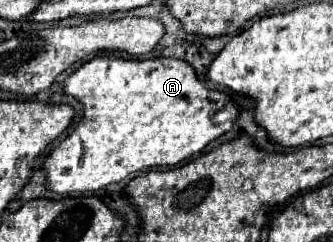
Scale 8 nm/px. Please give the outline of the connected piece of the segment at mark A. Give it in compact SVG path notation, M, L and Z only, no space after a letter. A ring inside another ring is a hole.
M97 55L67 77L65 93L83 101L85 115L71 135L55 147L45 161L47 187L61 195L101 189L149 167L177 165L191 159L211 141L225 135L239 117L239 105L231 101L227 93L207 89L187 61L177 61L173 57L123 59L113 55Z

